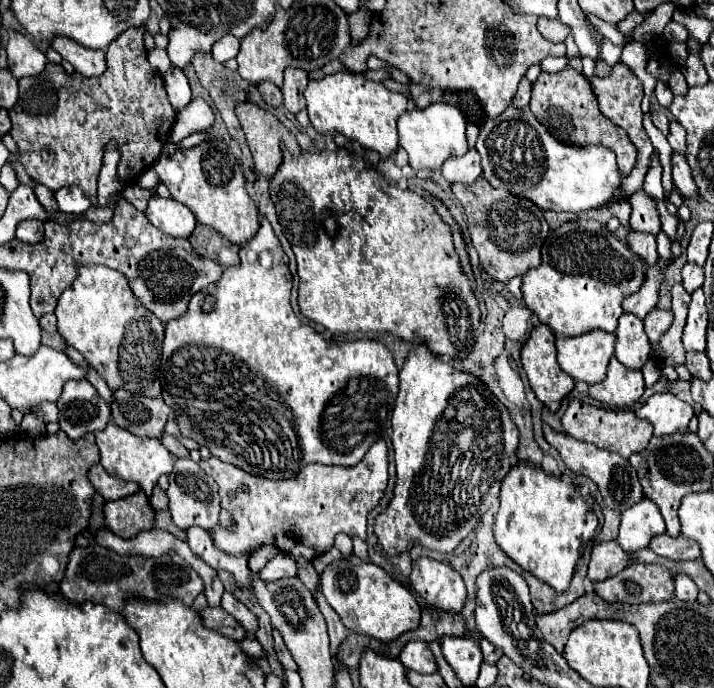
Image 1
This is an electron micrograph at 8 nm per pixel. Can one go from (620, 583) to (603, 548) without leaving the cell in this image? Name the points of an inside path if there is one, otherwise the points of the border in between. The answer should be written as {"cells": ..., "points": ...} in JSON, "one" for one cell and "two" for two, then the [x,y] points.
{"cells":"two","points":[[594,583],[618,574],[630,565],[631,562]]}

